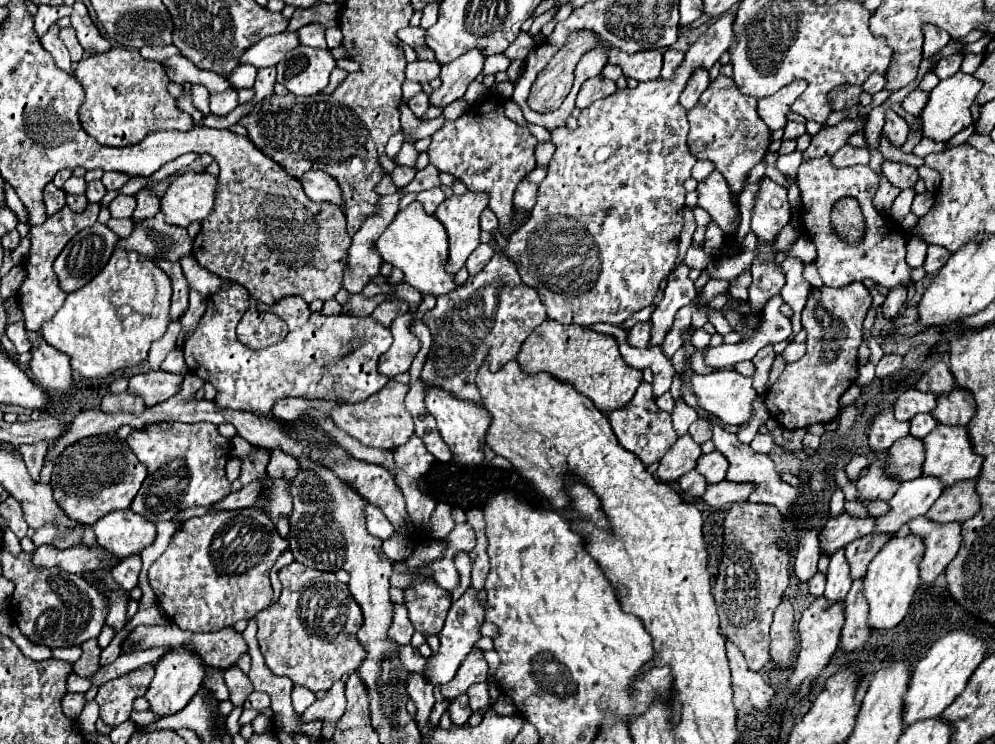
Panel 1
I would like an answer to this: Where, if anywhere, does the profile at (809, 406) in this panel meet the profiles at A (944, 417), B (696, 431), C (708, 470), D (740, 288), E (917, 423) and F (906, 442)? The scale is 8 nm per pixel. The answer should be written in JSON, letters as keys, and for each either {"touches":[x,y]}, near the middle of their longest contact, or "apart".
{"A":"apart","B":"apart","C":"apart","D":"apart","E":"apart","F":"apart"}

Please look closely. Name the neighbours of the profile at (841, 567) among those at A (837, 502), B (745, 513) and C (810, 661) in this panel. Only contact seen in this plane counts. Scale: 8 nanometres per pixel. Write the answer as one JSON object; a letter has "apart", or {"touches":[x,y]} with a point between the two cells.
{"A":"apart","B":"apart","C":{"touches":[833,601]}}

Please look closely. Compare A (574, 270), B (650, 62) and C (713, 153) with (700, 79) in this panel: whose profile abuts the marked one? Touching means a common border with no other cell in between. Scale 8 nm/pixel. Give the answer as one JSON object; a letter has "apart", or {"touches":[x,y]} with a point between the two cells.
{"A":{"touches":[686,84]},"B":"apart","C":{"touches":[699,97]}}

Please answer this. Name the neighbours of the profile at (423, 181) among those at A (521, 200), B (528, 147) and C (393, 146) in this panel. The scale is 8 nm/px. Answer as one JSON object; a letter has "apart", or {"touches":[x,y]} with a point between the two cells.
{"A":"apart","B":{"touches":[434,166]},"C":"apart"}

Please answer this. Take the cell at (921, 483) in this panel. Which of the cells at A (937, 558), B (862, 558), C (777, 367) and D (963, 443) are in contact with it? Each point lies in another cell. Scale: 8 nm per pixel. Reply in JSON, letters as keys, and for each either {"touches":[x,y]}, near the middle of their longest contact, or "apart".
{"A":{"touches":[914,517]},"B":{"touches":[883,532]},"C":"apart","D":{"touches":[935,475]}}

